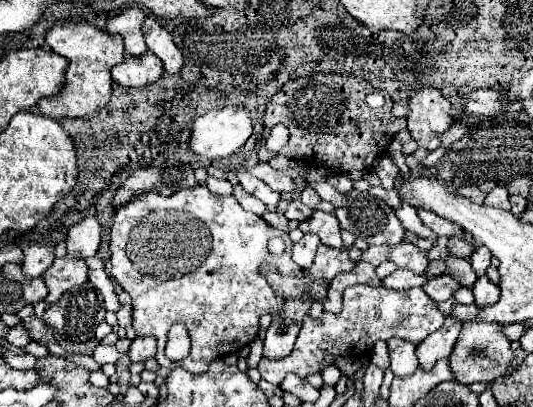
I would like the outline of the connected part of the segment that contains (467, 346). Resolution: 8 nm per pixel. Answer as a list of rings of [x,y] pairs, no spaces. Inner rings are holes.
[[[463,322],[459,340],[455,344],[455,350],[449,356],[449,368],[457,382],[461,384],[473,384],[473,382],[493,382],[493,378],[503,376],[509,372],[509,364],[513,360],[511,342],[507,336],[499,330],[499,324],[489,322]]]

